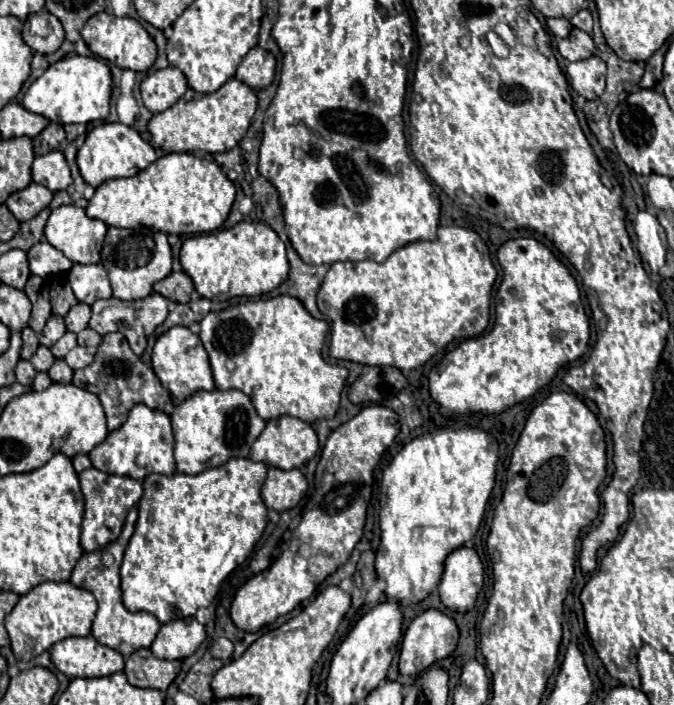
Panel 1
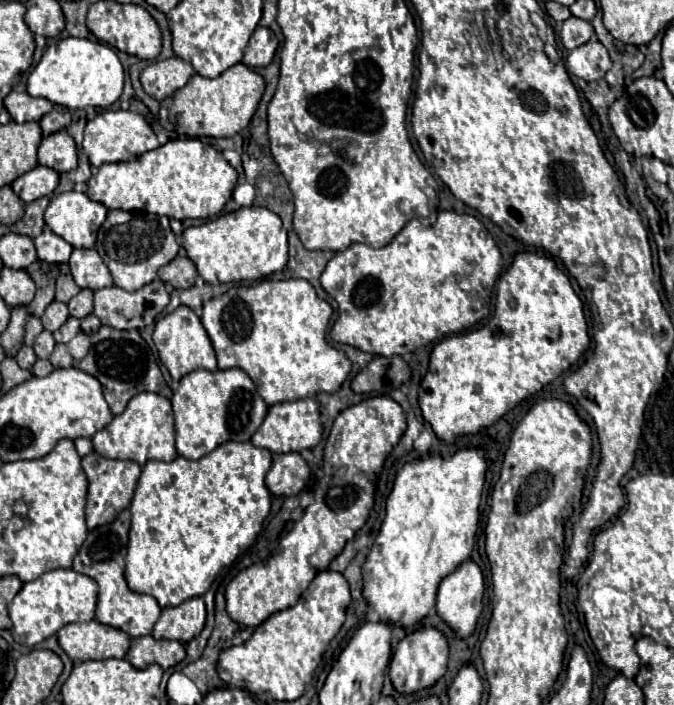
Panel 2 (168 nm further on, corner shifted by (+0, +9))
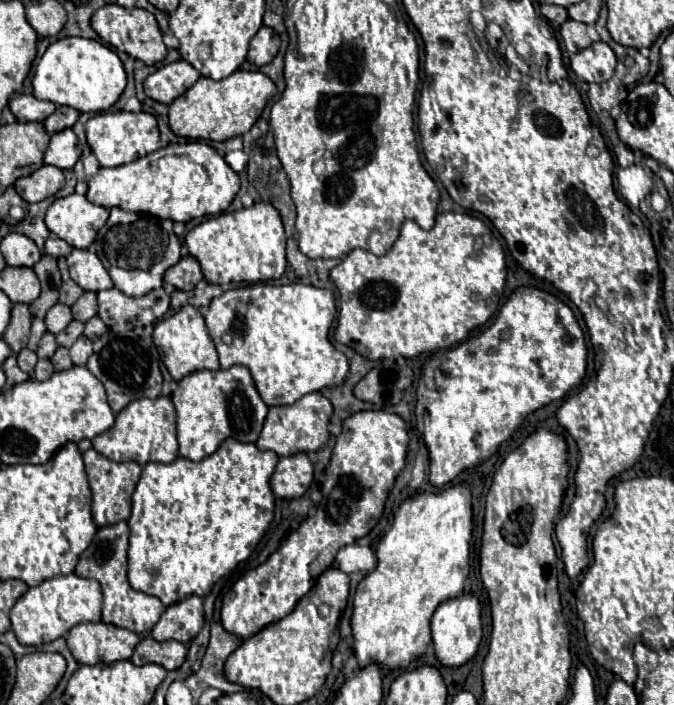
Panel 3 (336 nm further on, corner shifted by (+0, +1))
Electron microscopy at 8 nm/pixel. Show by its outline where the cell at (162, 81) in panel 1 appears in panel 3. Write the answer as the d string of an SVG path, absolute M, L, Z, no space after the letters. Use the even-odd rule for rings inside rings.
M178 60L178 62L166 64L160 70L156 70L154 74L150 74L144 80L144 92L146 92L146 96L150 96L156 102L172 104L172 100L178 98L180 94L184 94L198 78L200 78L200 74L192 64Z

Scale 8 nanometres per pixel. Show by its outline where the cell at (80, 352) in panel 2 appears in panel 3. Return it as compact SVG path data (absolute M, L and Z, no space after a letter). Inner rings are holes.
M80 336L80 338L74 342L74 346L70 348L70 358L72 358L72 362L74 362L76 366L84 366L90 354L92 354L92 342L90 342L88 338L84 338L84 336Z

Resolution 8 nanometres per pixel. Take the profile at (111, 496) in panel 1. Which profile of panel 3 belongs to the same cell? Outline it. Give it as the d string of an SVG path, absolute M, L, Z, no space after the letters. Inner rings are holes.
M86 450L84 454L84 466L92 490L92 518L98 528L110 526L122 520L130 518L130 508L132 508L132 494L136 490L136 482L140 480L142 468L138 462L112 462L98 454L96 450Z

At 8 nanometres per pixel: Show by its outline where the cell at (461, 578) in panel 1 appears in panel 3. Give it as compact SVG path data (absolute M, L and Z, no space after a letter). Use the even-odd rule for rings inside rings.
M460 594L458 598L450 598L442 602L434 616L432 616L432 640L434 640L434 652L438 660L444 666L456 668L468 662L480 644L482 638L482 624L480 624L480 600L476 594Z

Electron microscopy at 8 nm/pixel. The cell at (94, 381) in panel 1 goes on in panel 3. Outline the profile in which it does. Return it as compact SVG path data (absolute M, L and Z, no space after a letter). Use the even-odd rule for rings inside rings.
M106 332L94 340L94 354L88 358L86 368L104 384L108 404L114 414L138 398L158 398L162 390L160 354L154 346L144 346L134 332Z

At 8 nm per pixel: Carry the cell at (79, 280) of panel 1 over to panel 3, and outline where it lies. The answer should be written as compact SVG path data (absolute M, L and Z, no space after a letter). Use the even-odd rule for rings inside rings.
M74 248L66 260L68 260L68 268L70 268L70 278L82 290L100 292L100 290L112 288L112 278L94 252Z

